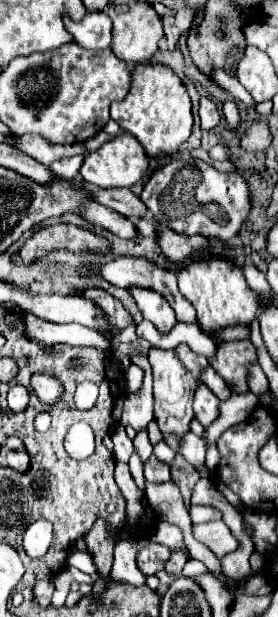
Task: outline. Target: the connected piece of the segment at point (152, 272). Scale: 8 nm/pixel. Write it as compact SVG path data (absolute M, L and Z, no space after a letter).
M118 257L112 263L106 263L100 267L100 277L112 283L114 287L128 287L128 283L140 283L140 287L152 287L154 291L160 291L176 311L178 321L196 323L196 311L184 299L184 295L178 289L176 273L168 269L160 269L154 261L144 257Z

